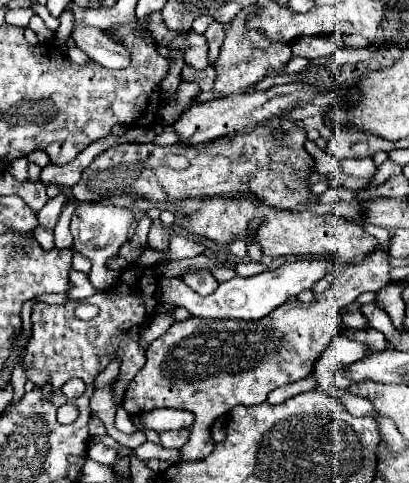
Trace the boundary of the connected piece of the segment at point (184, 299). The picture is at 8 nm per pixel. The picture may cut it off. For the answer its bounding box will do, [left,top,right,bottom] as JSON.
[159,261,333,321]

